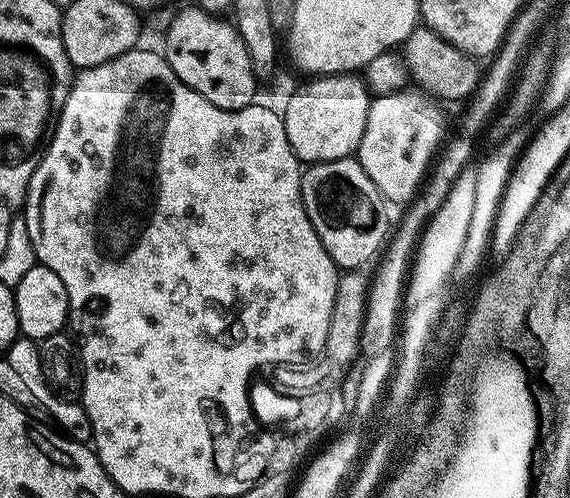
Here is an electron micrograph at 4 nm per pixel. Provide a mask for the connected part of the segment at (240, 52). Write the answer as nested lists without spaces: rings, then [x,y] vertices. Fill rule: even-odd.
[[[202,7],[184,8],[169,22],[162,55],[181,82],[198,90],[214,106],[233,112],[257,99],[258,81],[235,23],[227,24],[224,18]]]

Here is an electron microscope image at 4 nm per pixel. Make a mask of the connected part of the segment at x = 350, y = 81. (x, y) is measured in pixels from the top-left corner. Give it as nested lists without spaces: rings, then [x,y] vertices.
[[[324,74],[312,78],[305,88],[300,88],[282,107],[286,138],[290,138],[290,146],[294,154],[305,165],[321,164],[331,160],[341,160],[352,156],[359,149],[362,134],[366,130],[370,93],[368,85],[356,74]]]

